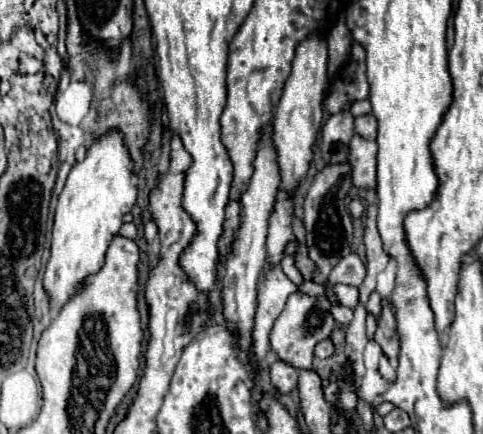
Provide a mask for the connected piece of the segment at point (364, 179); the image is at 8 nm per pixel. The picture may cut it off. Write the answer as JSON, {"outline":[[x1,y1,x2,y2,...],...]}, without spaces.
{"outline":[[354,136,350,142,350,166,352,180,358,188,376,188,376,142,362,136]]}

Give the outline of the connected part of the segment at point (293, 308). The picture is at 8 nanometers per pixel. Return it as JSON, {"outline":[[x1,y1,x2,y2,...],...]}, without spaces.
{"outline":[[294,292,288,302,284,312,280,314,280,318,274,322,272,334,270,334,270,344,272,350,278,354,280,360,292,364,294,368,312,368,312,358,314,358,314,346,320,340,326,340,334,326,336,320,330,314,330,300,328,296,308,296,304,292]]}

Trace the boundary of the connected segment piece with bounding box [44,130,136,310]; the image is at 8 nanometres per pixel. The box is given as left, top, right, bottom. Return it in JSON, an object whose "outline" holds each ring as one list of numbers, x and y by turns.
{"outline":[[112,130,86,150,86,158,72,168,66,186,58,196,52,256,48,258,44,272,44,290,50,296,54,310,60,310,70,296,82,292,84,280,102,268,110,240,118,234,122,216,132,210,134,202,136,186,132,184,132,160,122,134]]}

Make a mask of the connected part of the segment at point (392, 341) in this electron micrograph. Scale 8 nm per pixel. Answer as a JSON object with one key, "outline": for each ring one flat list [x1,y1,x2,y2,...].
{"outline":[[390,300,382,302,382,314,378,320,378,330,374,334,374,342,382,348,382,352,386,354,386,358,396,358,398,350,400,350,400,342,398,342,398,332,396,332,396,318,394,318,394,310]]}

